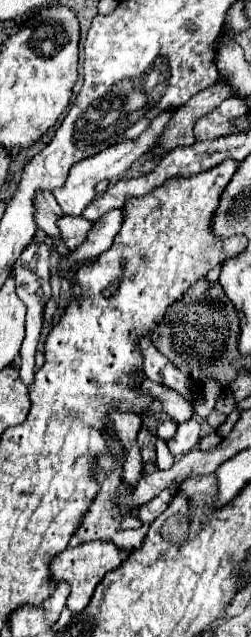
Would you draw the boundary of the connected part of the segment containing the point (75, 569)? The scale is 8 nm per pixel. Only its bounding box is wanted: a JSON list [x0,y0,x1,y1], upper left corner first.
[50,542,128,612]

